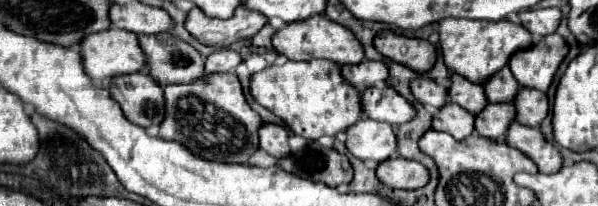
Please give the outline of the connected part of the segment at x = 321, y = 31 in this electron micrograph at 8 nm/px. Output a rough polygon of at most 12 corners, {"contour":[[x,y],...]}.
{"contour":[[328,16],[292,22],[272,38],[290,60],[358,64],[364,48]]}

